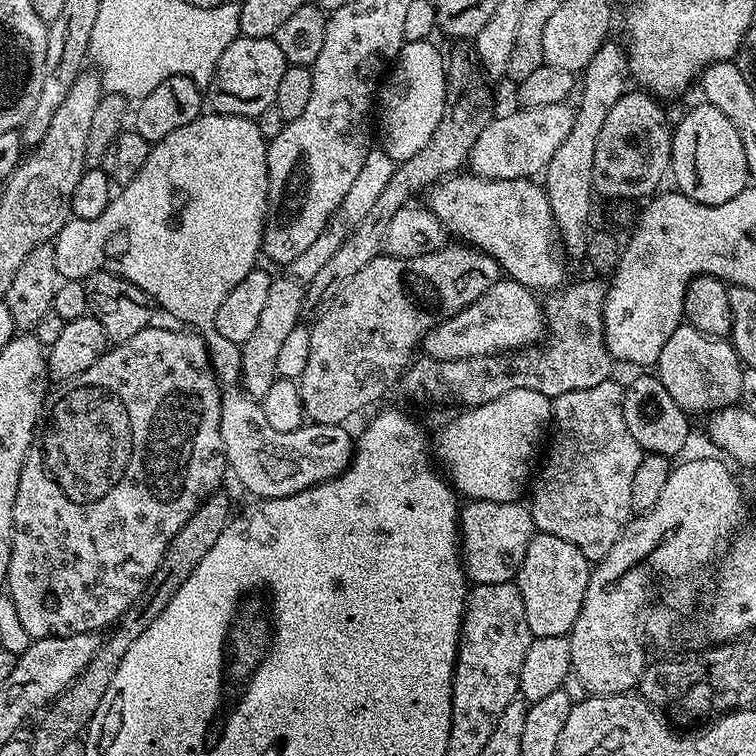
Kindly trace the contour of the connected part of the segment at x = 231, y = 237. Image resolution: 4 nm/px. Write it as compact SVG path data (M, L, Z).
M209 111L194 118L194 122L189 122L187 126L181 126L174 130L174 134L166 134L166 138L155 141L152 144L150 154L138 170L134 179L123 185L109 200L106 210L93 220L69 219L68 223L62 226L62 230L54 237L54 247L56 250L56 261L58 270L64 280L83 281L85 276L92 272L112 272L116 276L126 278L126 282L134 282L143 292L149 293L161 309L171 312L179 318L186 316L196 316L200 312L199 304L202 307L211 309L214 300L200 296L196 292L216 292L223 294L234 290L246 274L250 274L252 269L257 267L262 256L262 245L264 243L264 221L268 218L268 167L266 166L266 154L268 153L268 141L265 140L262 130L258 130L255 119L247 116L224 116L220 112Z

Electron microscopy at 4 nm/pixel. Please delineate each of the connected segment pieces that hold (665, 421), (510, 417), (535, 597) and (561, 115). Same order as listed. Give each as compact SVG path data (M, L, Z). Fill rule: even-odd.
M636 374L624 388L622 414L626 418L626 430L634 434L634 442L648 454L676 458L676 455L688 444L689 413L682 411L670 398L666 386L662 386L659 376L655 374Z
M510 390L502 398L494 398L494 402L477 404L461 412L464 413L434 436L434 456L438 464L440 459L439 467L461 497L517 503L520 495L529 491L552 423L552 400L538 394L538 390Z
M537 531L533 535L530 546L526 546L526 558L522 558L520 572L514 581L516 589L522 594L522 606L526 606L526 622L530 626L533 637L554 638L567 636L572 631L574 622L582 610L589 575L590 561L584 557L582 550L578 550L578 546L542 531Z
M567 103L533 108L517 107L517 112L489 119L478 142L474 142L470 157L471 171L488 180L523 180L536 178L548 167L558 146L566 142L566 136L576 122L575 111Z

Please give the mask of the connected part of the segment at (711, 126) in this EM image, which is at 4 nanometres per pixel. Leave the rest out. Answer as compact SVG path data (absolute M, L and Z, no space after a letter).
M700 102L697 108L690 109L681 118L680 125L678 123L675 125L672 134L670 176L671 179L676 179L675 187L682 195L706 206L718 206L722 202L730 202L730 198L742 194L742 190L749 187L750 177L746 166L746 150L742 150L742 138L734 122L730 122L730 118L722 114L722 110L718 110L713 104Z

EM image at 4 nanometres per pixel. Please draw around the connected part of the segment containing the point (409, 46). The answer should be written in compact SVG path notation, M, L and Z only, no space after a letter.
M431 39L404 43L378 89L378 144L393 162L414 158L430 142L430 134L438 130L438 122L444 120L450 100L446 56L444 60L432 43Z

